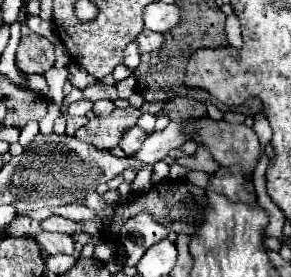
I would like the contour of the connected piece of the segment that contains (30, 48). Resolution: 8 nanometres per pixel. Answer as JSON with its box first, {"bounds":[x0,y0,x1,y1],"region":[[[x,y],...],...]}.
{"bounds":[17,17,55,73],"region":[[[25,17],[21,25],[21,43],[17,49],[17,67],[23,73],[45,73],[55,63],[55,51],[53,43],[33,31],[27,29]]]}

